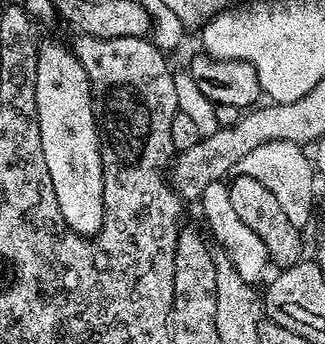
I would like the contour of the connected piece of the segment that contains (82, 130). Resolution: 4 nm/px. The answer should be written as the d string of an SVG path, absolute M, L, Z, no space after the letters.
M58 40L41 42L36 70L36 108L42 157L46 157L46 169L50 169L50 185L54 185L54 197L58 197L58 209L74 233L91 237L102 229L104 220L104 178L100 156L100 130L96 127L96 114L92 108L92 86L86 69L78 61L75 50Z

